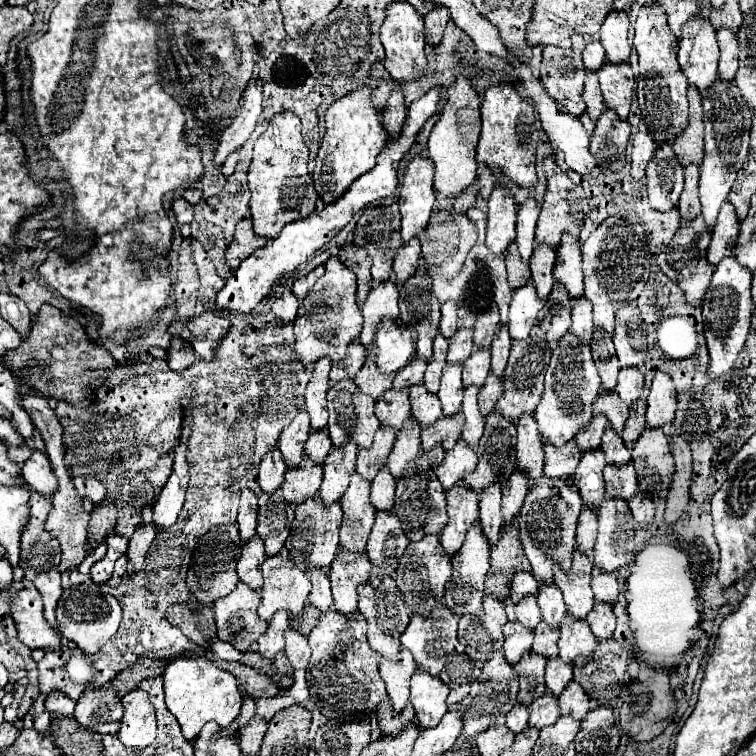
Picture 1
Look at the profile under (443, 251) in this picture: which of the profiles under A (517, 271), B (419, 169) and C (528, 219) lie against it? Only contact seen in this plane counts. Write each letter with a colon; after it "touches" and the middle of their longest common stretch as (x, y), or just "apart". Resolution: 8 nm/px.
A: apart
B: touches (426, 225)
C: apart

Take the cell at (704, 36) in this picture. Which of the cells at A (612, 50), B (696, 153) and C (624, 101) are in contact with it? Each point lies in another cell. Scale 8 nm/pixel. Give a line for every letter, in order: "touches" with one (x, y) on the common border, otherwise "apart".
A: apart
B: touches (697, 89)
C: apart

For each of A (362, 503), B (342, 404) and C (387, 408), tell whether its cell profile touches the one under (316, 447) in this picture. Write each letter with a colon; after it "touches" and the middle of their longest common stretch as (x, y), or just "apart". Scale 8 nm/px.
A: apart
B: touches (330, 436)
C: apart

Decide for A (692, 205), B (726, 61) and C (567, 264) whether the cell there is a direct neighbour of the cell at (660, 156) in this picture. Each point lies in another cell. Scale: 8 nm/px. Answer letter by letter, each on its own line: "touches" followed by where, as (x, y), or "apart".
A: touches (683, 186)
B: apart
C: apart

